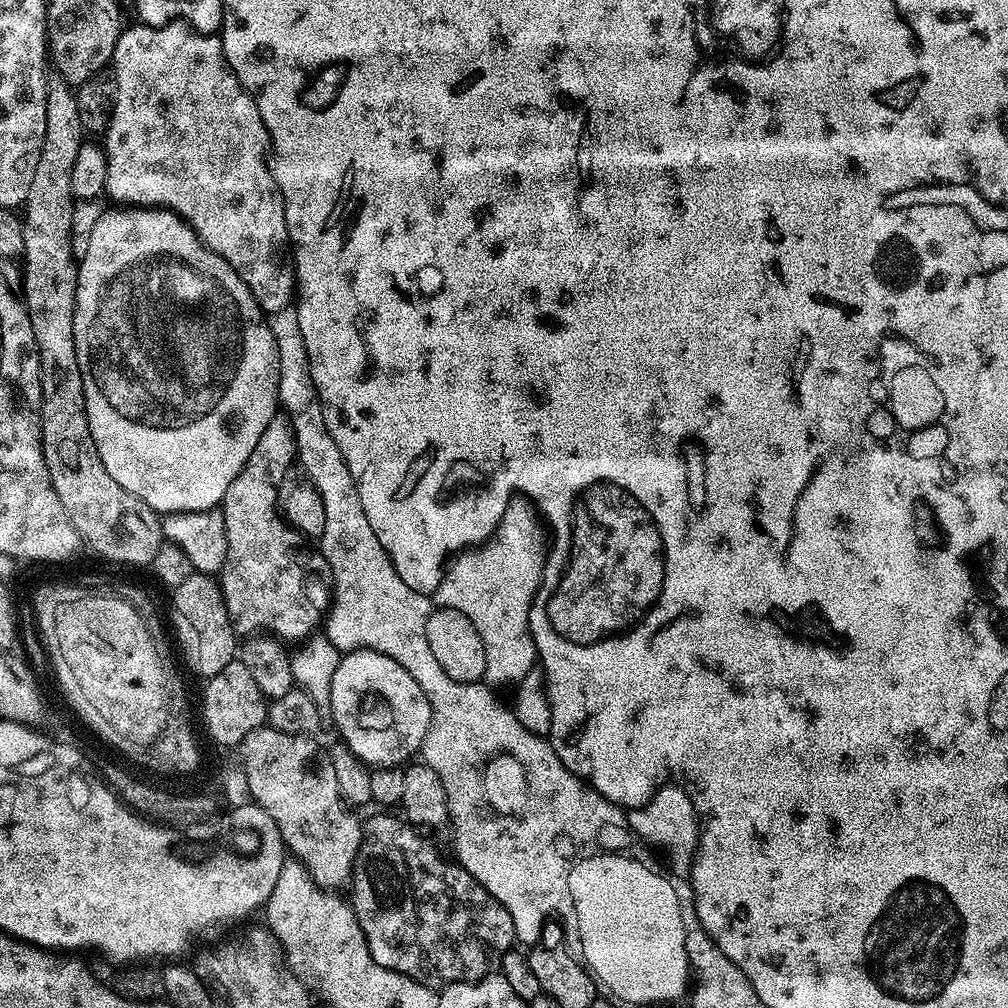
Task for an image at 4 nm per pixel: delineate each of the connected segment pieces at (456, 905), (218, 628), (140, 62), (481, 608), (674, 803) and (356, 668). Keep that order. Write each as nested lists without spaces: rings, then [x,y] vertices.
[[[372,816],[369,820],[363,821],[358,854],[350,877],[350,889],[352,888],[350,903],[358,918],[358,926],[362,926],[362,934],[366,938],[374,962],[378,962],[378,966],[386,966],[386,970],[394,970],[398,974],[409,976],[412,980],[417,980],[418,983],[425,984],[427,988],[433,990],[439,990],[445,984],[457,984],[463,980],[481,980],[501,963],[503,956],[513,947],[516,940],[514,922],[506,906],[502,906],[502,902],[495,900],[459,862],[448,864],[447,858],[423,836],[425,835],[423,831],[417,830],[407,819],[397,816]]]
[[[193,571],[186,582],[171,589],[172,604],[182,610],[186,608],[186,640],[188,652],[191,653],[192,664],[209,676],[218,674],[222,666],[226,666],[237,655],[238,633],[230,622],[230,614],[226,610],[224,595],[219,583],[211,575]]]
[[[136,22],[133,28],[125,27],[121,31],[110,61],[110,68],[111,71],[116,71],[116,88],[114,84],[108,127],[102,136],[102,147],[106,154],[107,195],[109,197],[112,195],[116,202],[124,206],[159,206],[175,212],[200,235],[200,240],[207,248],[214,250],[214,254],[218,254],[226,262],[230,262],[230,266],[236,271],[238,278],[242,278],[242,282],[246,282],[250,294],[254,294],[261,312],[271,314],[289,307],[294,300],[296,277],[294,264],[290,259],[290,241],[284,213],[284,199],[274,182],[270,167],[268,131],[262,122],[262,114],[258,114],[258,106],[254,102],[254,98],[240,85],[238,78],[229,68],[219,35],[198,32],[184,22],[163,24],[160,28]]]
[[[513,498],[508,501],[502,518],[496,526],[495,532],[479,546],[469,547],[455,557],[456,560],[447,565],[445,574],[440,579],[440,585],[431,593],[430,599],[436,608],[453,608],[464,614],[477,630],[485,646],[486,668],[483,683],[489,686],[496,684],[515,685],[538,664],[536,643],[531,632],[528,631],[530,610],[540,591],[540,583],[544,581],[544,565],[548,563],[550,551],[549,541],[544,541],[546,528],[542,523],[542,516],[535,504],[527,498]]]
[[[665,785],[641,807],[627,813],[628,827],[645,843],[662,848],[667,856],[669,871],[676,876],[687,877],[691,873],[692,857],[699,840],[699,817],[693,803],[679,785]]]
[[[359,648],[341,655],[334,682],[330,682],[330,706],[330,720],[340,731],[339,739],[364,764],[376,768],[394,768],[411,761],[412,755],[423,749],[426,730],[430,730],[432,711],[422,686],[394,658],[374,650]]]

